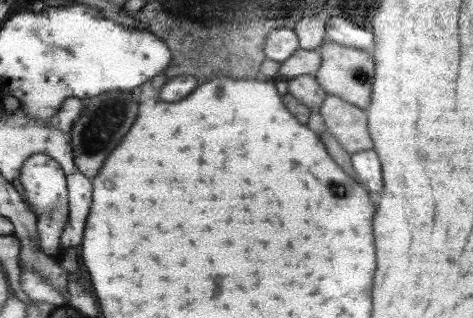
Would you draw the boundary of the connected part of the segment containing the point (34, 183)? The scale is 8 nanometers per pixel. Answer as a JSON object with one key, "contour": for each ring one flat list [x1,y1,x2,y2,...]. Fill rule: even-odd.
{"contour":[[34,154,23,163,18,181,24,188,26,201,30,203,29,210,37,215,42,248,53,258,59,258,64,251,61,244,62,231,69,222,68,179,65,177,64,169,53,157,46,154]]}

